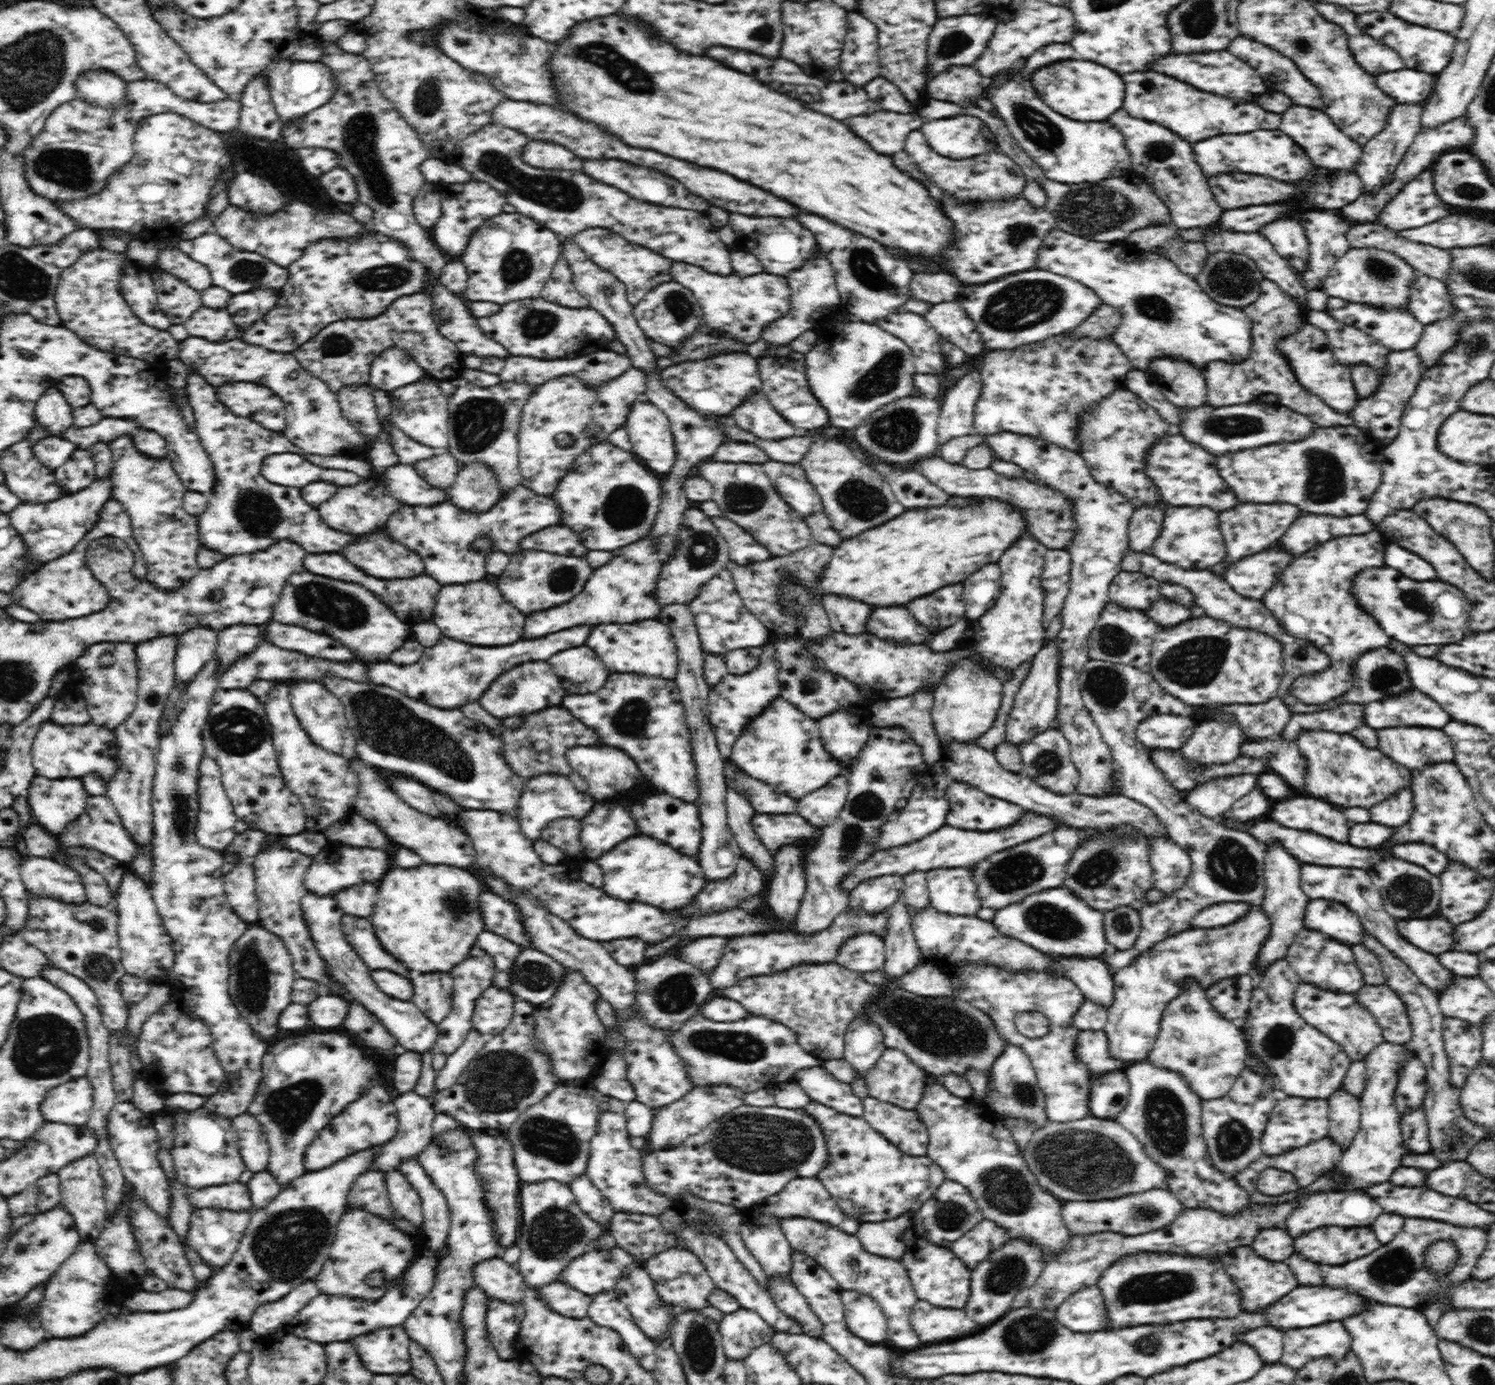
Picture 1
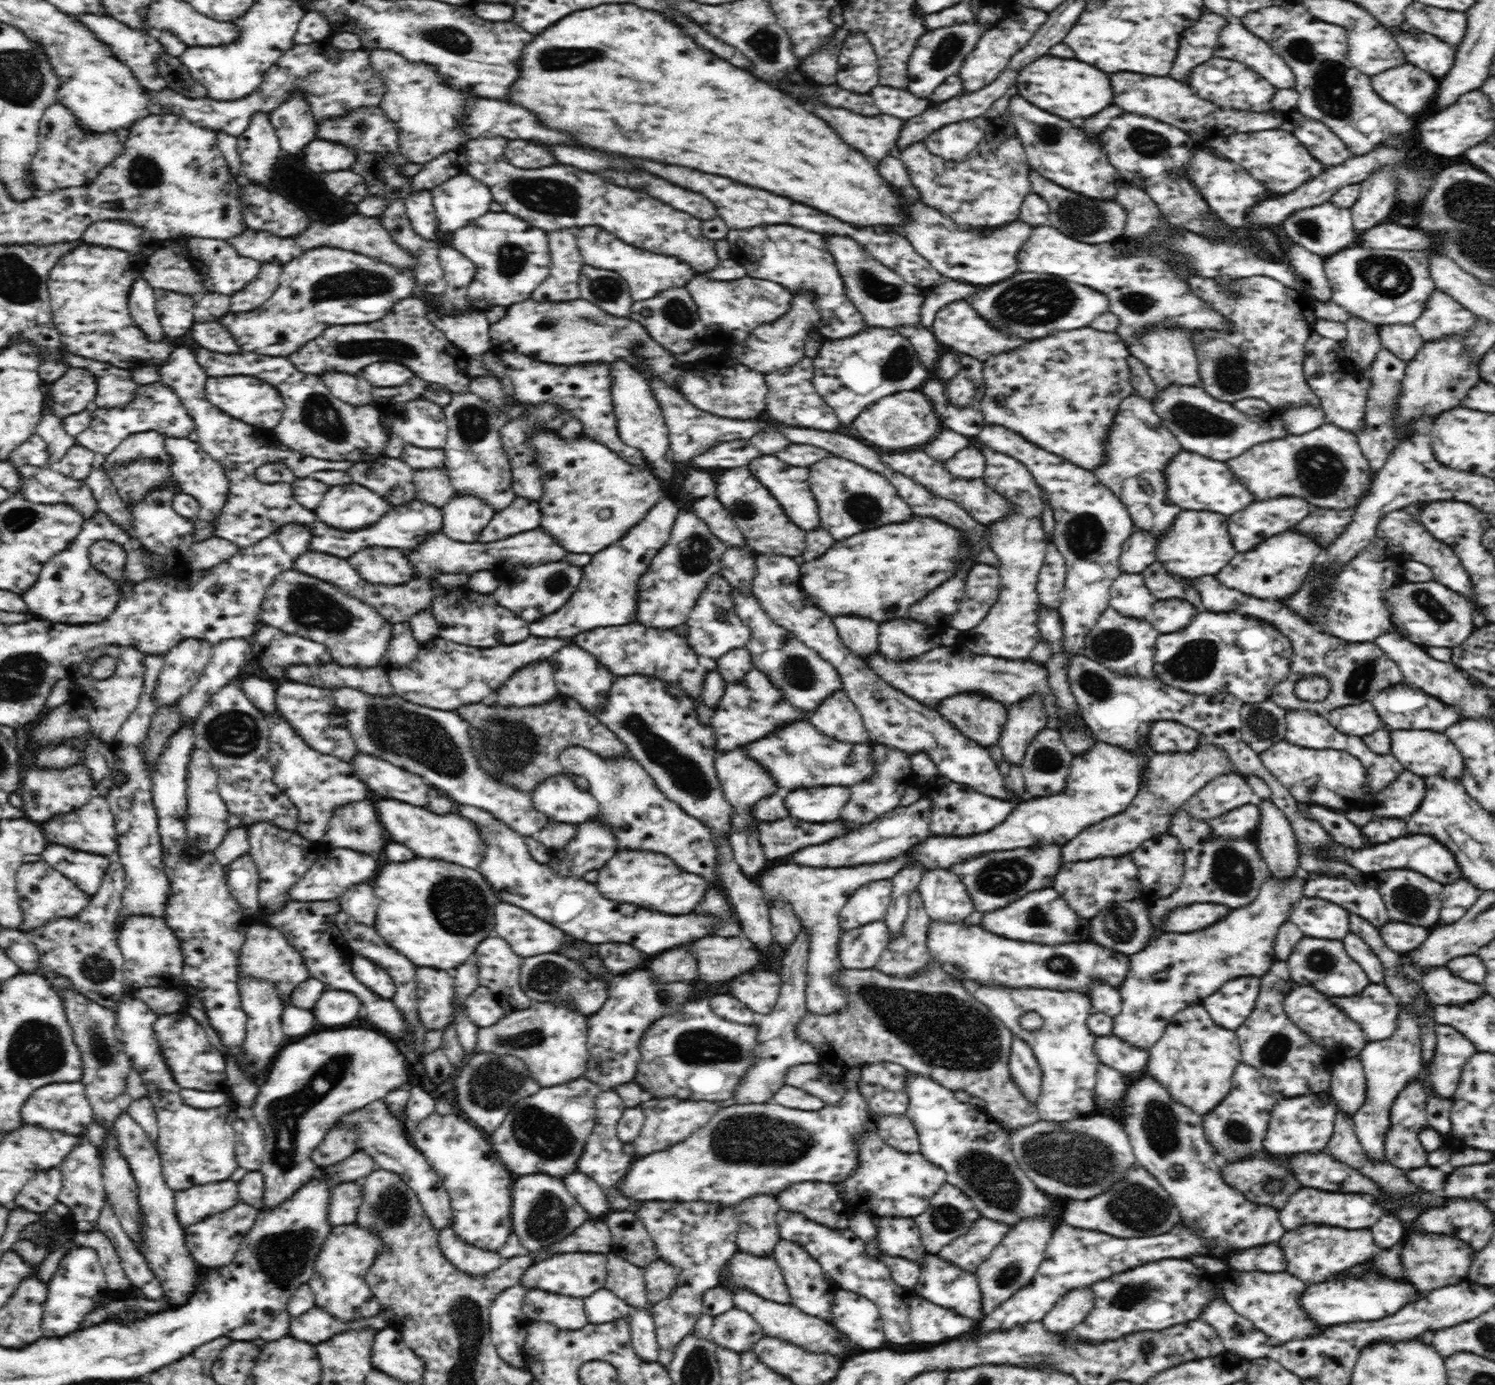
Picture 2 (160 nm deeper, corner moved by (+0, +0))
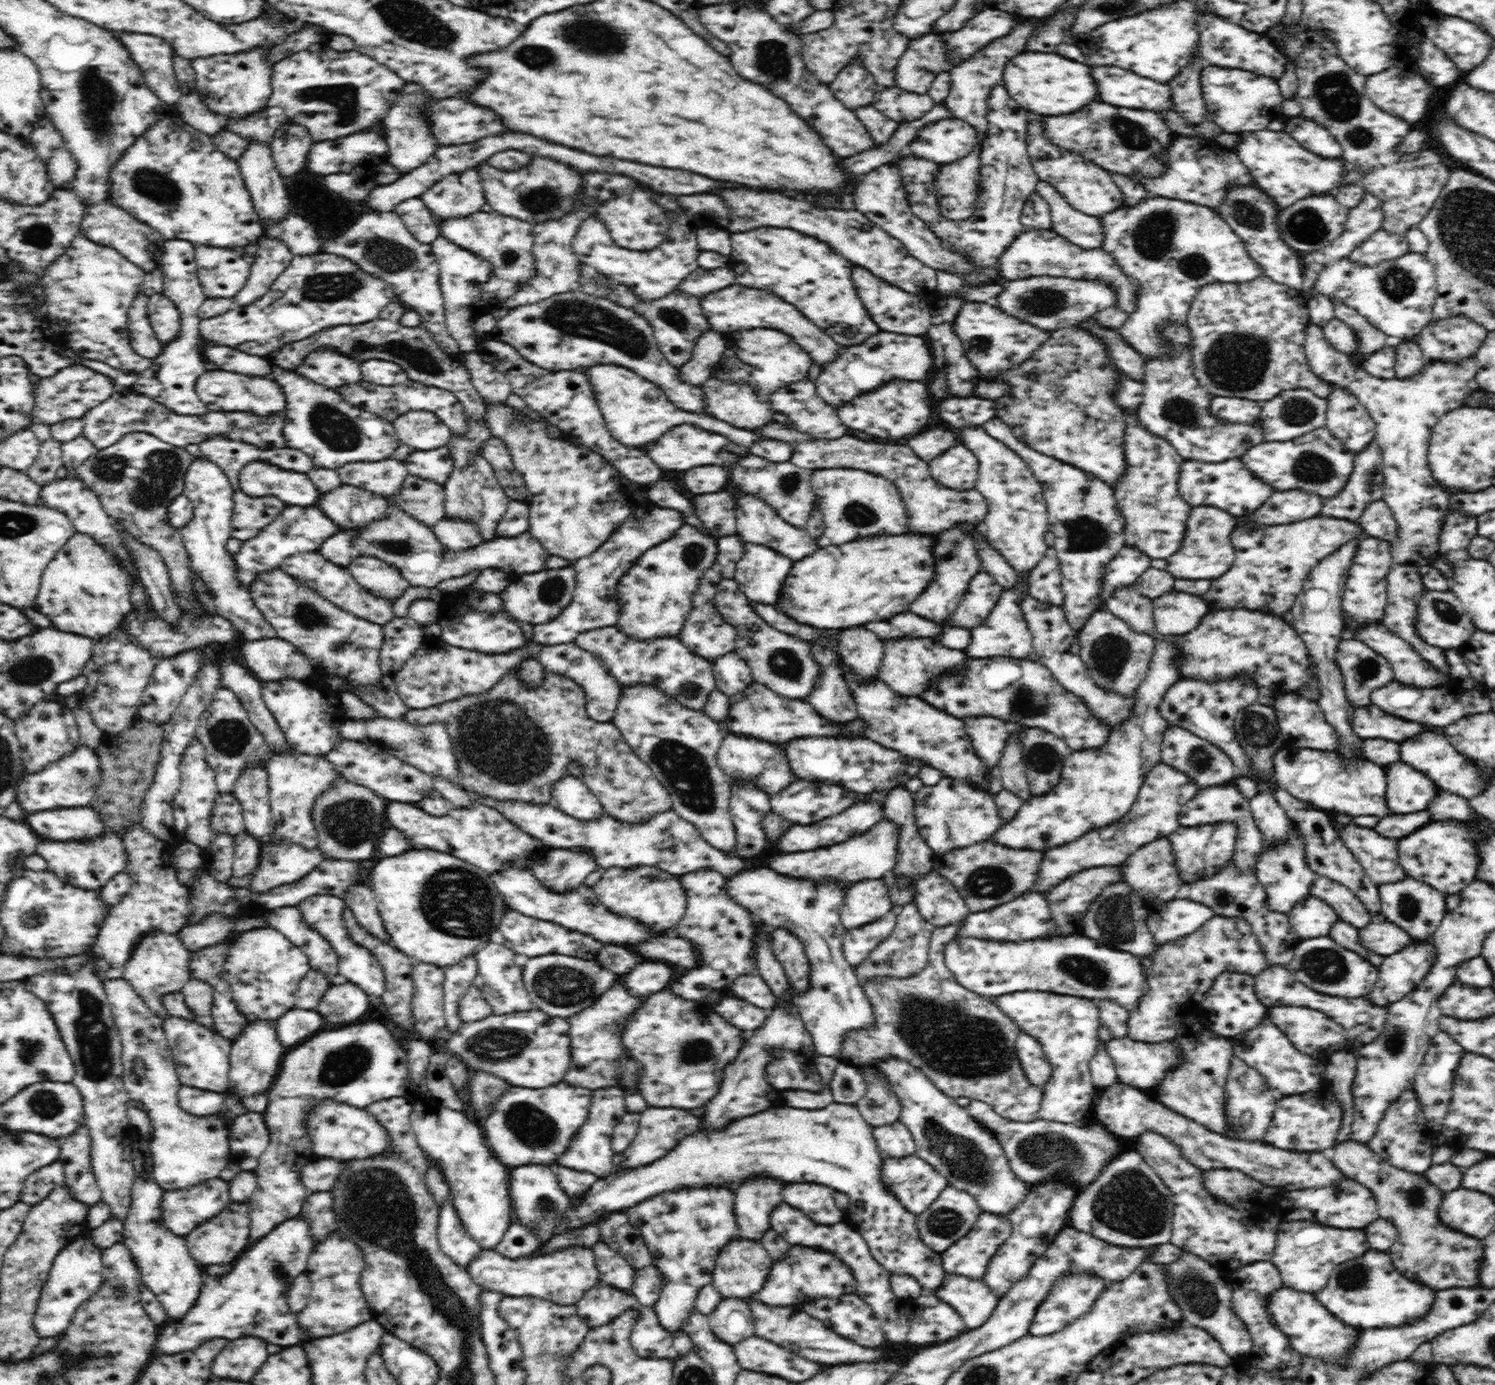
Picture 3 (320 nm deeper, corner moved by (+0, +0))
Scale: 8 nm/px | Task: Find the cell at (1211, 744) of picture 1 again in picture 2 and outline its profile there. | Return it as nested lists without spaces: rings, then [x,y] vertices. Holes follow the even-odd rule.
[[[1201,739],[1198,742],[1198,748],[1194,752],[1154,752],[1147,760],[1146,778],[1144,785],[1146,788],[1140,788],[1130,807],[1121,814],[1114,817],[1100,820],[1098,824],[1092,824],[1084,828],[1072,841],[1062,845],[1063,862],[1080,862],[1080,860],[1090,860],[1092,858],[1120,858],[1131,854],[1136,848],[1142,845],[1142,842],[1155,838],[1156,836],[1168,833],[1168,824],[1183,807],[1184,804],[1196,792],[1199,792],[1208,782],[1211,782],[1218,775],[1224,775],[1232,772],[1232,765],[1228,755],[1218,748],[1216,744],[1205,742]]]

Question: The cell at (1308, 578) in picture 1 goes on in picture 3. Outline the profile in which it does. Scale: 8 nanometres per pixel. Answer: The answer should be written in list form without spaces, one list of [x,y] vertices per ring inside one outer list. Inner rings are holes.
[[[1365,536],[1357,546],[1352,566],[1350,566],[1347,575],[1346,584],[1344,585],[1342,610],[1345,619],[1344,634],[1351,634],[1360,626],[1370,622],[1378,623],[1382,620],[1382,614],[1385,612],[1387,590],[1386,576],[1392,567],[1392,555],[1389,549],[1390,542]]]

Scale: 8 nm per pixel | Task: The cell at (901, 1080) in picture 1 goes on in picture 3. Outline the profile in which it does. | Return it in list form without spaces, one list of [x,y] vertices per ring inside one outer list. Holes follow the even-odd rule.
[[[862,1067],[866,1094],[855,1104],[864,1120],[873,1128],[899,1120],[901,1106],[891,1086],[875,1068]]]

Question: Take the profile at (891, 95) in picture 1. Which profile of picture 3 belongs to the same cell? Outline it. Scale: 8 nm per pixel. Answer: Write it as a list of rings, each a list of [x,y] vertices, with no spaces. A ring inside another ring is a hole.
[[[897,86],[878,92],[873,100],[872,104],[876,110],[884,112],[888,118],[899,124],[918,120],[937,105],[937,102],[934,102],[934,99],[927,93],[910,94]]]

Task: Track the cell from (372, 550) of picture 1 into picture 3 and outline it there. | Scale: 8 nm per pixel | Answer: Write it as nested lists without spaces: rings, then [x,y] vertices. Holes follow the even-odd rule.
[[[354,558],[348,570],[360,586],[386,600],[395,601],[411,585],[398,569],[378,558]]]

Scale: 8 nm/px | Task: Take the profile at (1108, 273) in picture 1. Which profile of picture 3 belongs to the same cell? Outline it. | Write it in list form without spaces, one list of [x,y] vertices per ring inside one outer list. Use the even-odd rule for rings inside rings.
[[[1024,230],[1010,245],[1010,248],[1000,258],[1000,276],[1006,280],[1030,278],[1030,276],[1052,276],[1073,279],[1102,279],[1110,285],[1117,295],[1117,308],[1128,314],[1134,313],[1138,304],[1139,286],[1133,278],[1123,274],[1121,266],[1117,265],[1114,257],[1102,247],[1086,250],[1072,244],[1059,234],[1048,230]]]

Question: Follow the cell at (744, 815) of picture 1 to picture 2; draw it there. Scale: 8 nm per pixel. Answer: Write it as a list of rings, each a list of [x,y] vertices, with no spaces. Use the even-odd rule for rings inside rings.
[[[744,746],[725,753],[719,752],[715,757],[715,770],[726,801],[733,809],[732,820],[730,820],[731,833],[740,832],[740,830],[759,822],[754,817],[755,814],[753,814],[755,805],[762,798],[781,792],[776,782],[772,779],[772,775],[758,761],[748,757],[748,753],[744,751]]]

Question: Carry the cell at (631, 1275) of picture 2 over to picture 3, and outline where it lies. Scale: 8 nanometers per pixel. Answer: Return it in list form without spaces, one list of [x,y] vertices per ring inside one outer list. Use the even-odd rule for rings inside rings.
[[[602,1241],[594,1243],[591,1250],[596,1256],[596,1269],[600,1273],[599,1281],[632,1294],[636,1272],[623,1256],[618,1256],[612,1248],[608,1248],[608,1245]]]

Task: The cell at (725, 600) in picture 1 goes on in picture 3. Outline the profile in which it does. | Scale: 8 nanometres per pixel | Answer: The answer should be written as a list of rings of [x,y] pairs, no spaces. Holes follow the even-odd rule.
[[[708,569],[703,573],[698,586],[696,587],[692,599],[691,611],[687,614],[686,622],[679,631],[678,638],[684,646],[687,646],[694,654],[713,660],[721,657],[723,654],[728,654],[735,649],[735,644],[738,641],[738,629],[724,622],[716,607],[713,605],[713,598],[716,594],[716,585],[722,580],[722,575],[713,569]]]

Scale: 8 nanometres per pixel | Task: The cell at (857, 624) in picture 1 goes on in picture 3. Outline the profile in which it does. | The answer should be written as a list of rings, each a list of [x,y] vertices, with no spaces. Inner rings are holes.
[[[862,628],[842,630],[840,636],[837,643],[841,662],[863,682],[877,678],[884,658],[884,642]]]

